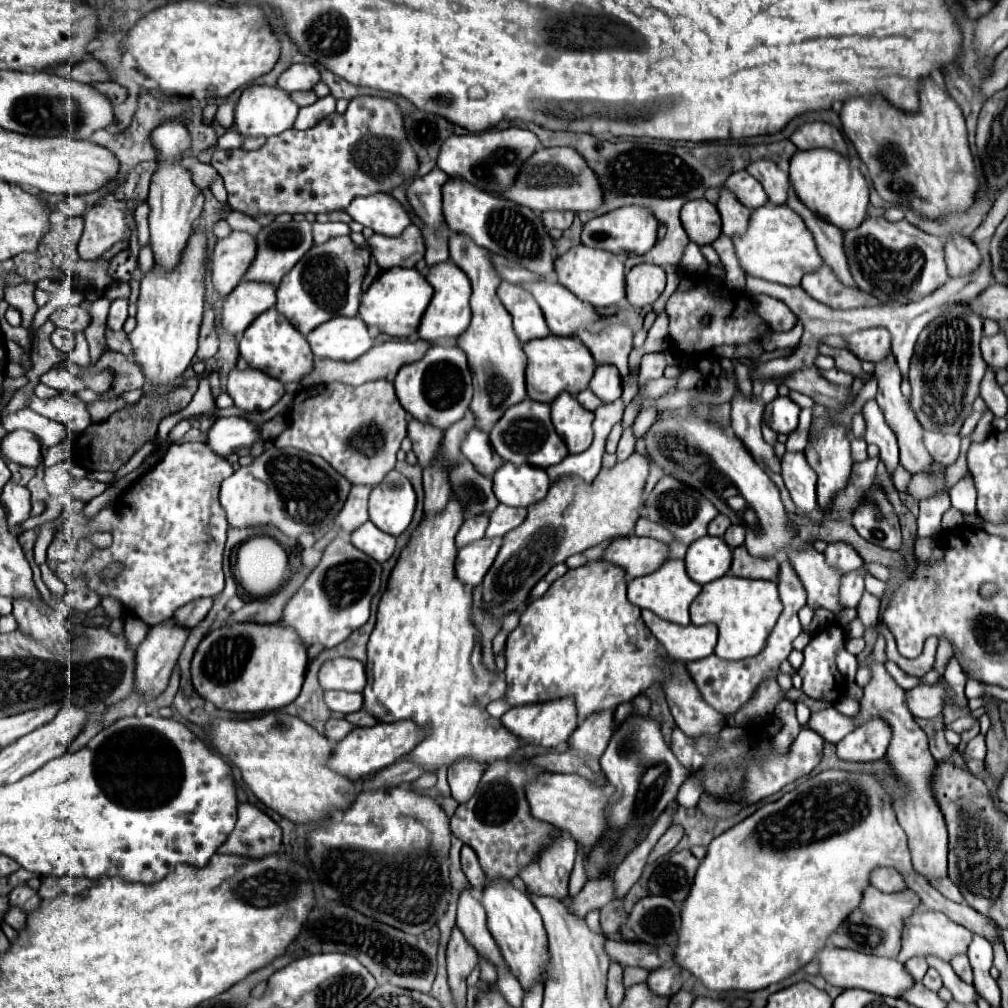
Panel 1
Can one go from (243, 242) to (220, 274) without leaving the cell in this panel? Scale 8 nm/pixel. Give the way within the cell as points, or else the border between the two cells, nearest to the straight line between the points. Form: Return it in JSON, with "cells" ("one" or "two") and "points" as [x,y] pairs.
{"cells":"one","points":[[220,270]]}

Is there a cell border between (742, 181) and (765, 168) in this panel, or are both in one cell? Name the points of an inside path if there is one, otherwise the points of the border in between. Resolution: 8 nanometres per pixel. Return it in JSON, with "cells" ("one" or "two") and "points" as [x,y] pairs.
{"cells":"two","points":[[746,170],[749,172],[749,175],[752,175],[761,183],[765,193],[768,195],[769,202]]}

